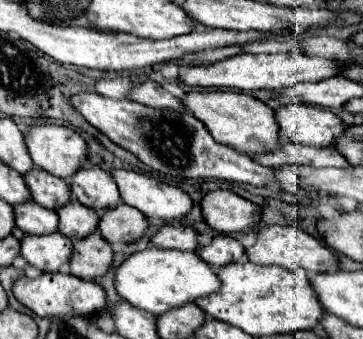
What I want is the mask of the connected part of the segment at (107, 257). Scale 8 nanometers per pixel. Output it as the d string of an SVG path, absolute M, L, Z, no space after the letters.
M92 234L84 240L74 242L70 272L84 280L96 280L112 268L112 262L114 250L110 248L110 244L100 234Z

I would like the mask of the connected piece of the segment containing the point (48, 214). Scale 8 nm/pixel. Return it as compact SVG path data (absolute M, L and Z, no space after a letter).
M24 202L14 206L16 226L26 234L54 234L58 232L58 214L36 202Z

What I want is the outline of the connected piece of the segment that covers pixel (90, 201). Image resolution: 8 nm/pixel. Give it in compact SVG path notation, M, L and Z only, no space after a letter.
M98 166L78 170L76 176L70 178L70 188L78 202L96 212L114 208L122 202L116 180L110 176L110 172L104 172Z

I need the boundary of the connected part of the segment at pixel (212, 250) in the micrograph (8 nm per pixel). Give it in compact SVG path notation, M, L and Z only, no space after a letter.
M216 236L210 246L200 248L198 256L202 256L214 268L222 268L222 266L234 264L234 262L244 262L246 250L238 240L234 240L230 236Z

